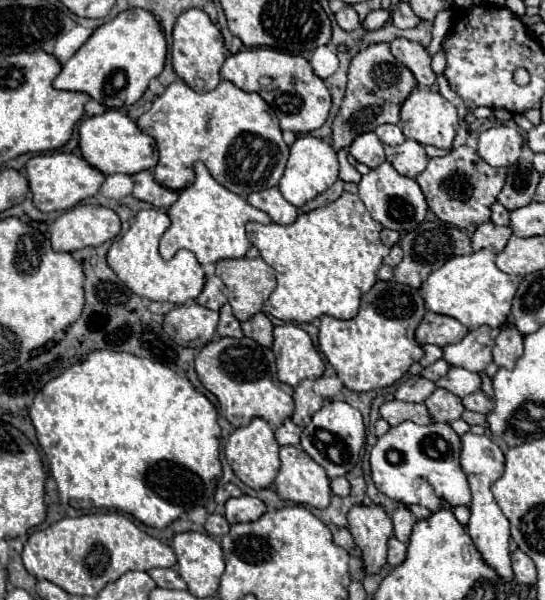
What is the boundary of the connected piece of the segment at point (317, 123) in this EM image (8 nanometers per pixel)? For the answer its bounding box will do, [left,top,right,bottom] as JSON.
[220,48,330,134]

